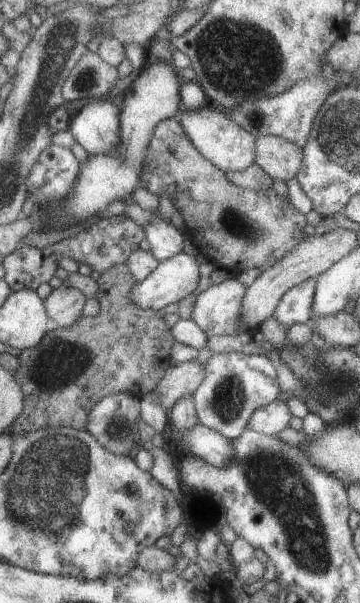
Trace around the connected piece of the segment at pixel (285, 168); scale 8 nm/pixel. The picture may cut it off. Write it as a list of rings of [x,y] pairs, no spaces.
[[[277,136],[257,137],[254,164],[273,179],[287,181],[301,167],[301,148]]]

